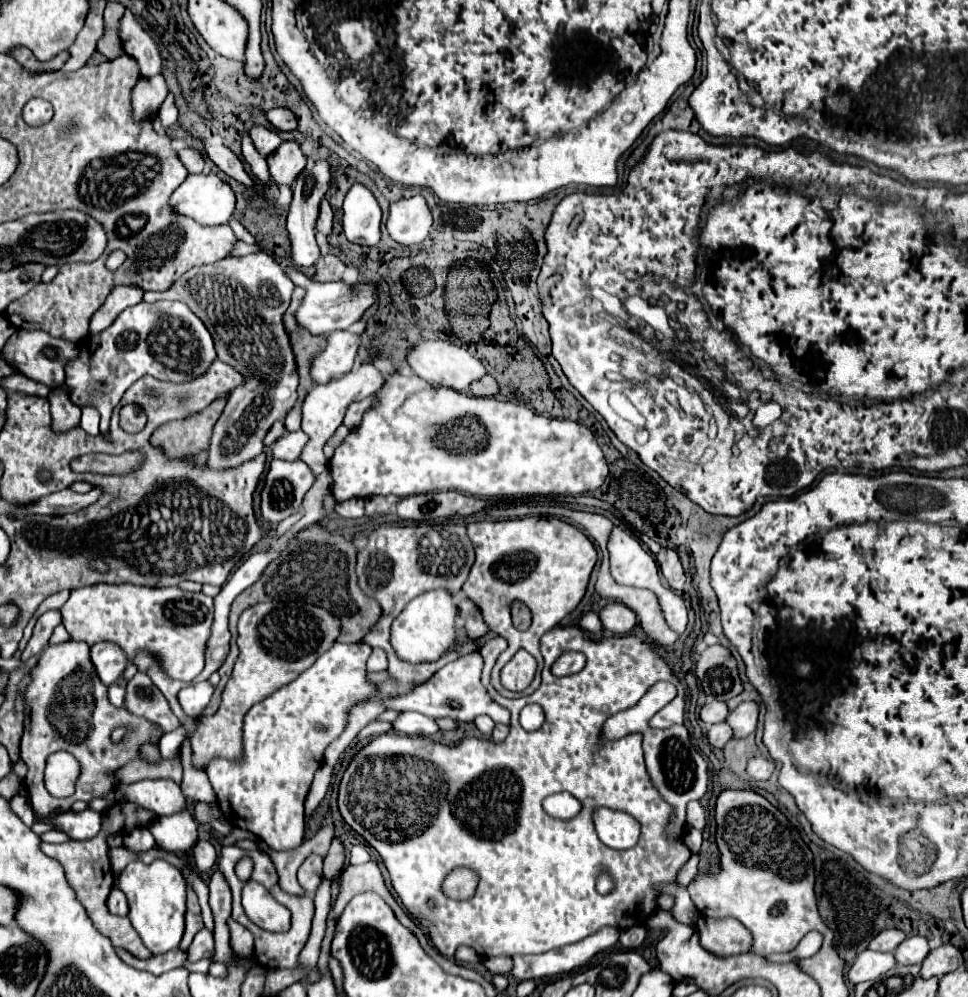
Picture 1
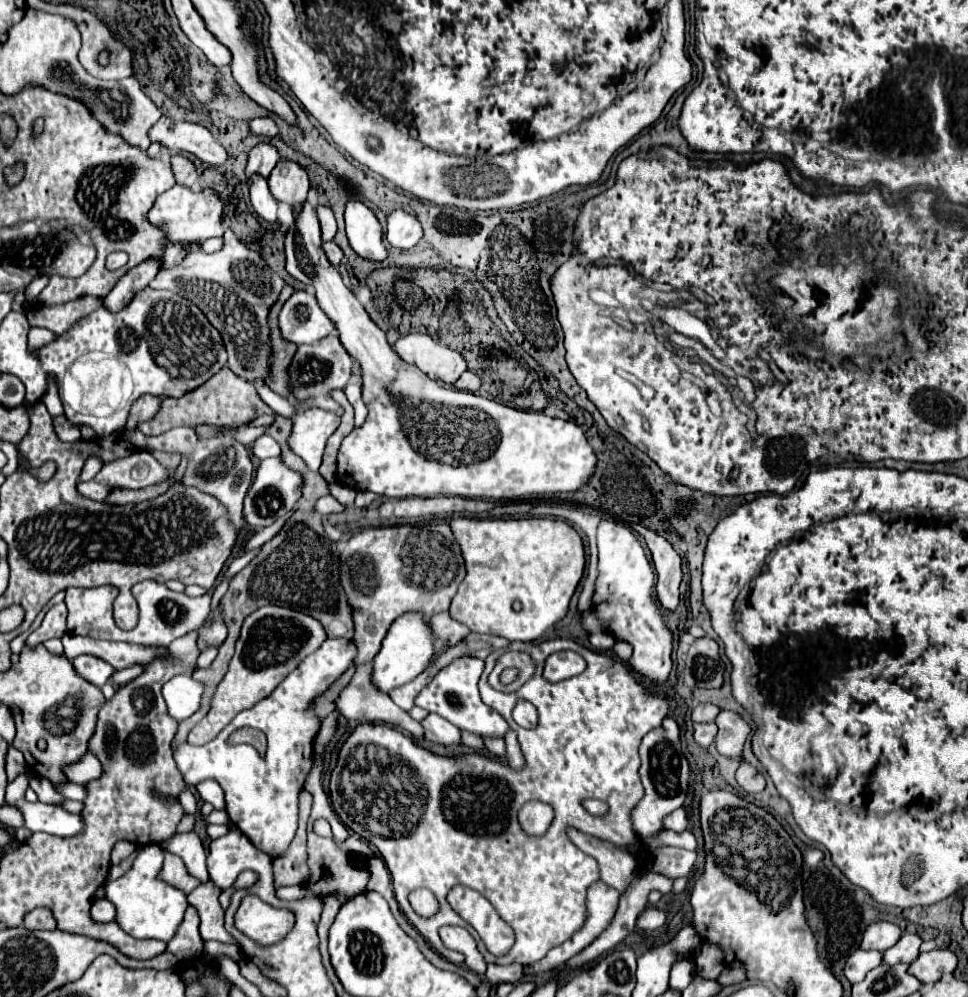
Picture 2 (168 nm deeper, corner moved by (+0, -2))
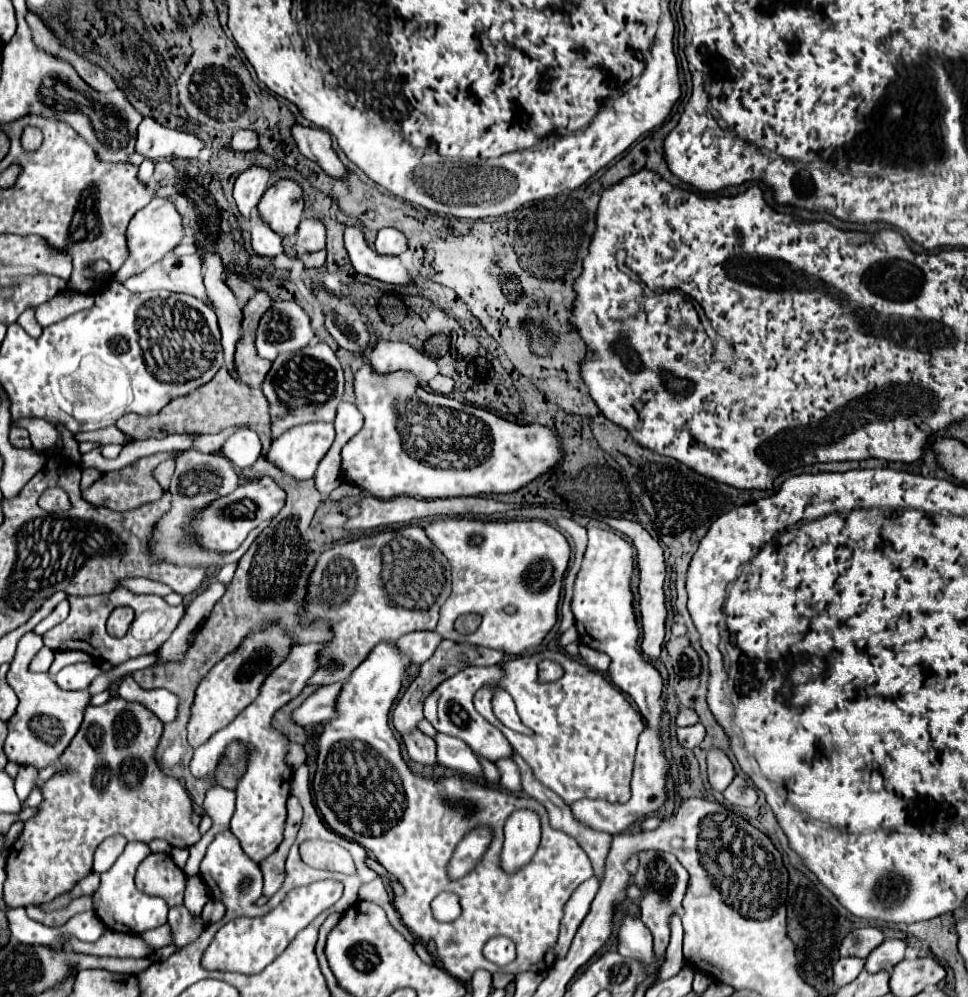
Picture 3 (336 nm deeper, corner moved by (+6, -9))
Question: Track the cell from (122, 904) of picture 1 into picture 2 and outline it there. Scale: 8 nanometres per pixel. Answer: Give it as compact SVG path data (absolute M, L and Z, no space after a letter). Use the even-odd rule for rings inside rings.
M107 898L95 900L91 906L91 918L93 918L93 922L99 922L99 924L113 922L115 920L115 906Z

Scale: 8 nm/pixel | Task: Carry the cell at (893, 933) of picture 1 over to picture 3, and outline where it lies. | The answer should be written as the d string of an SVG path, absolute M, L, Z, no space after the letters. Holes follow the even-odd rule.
M863 927L863 929L853 929L845 939L843 945L839 947L841 957L867 957L871 949L879 947L885 941L885 935L877 927Z

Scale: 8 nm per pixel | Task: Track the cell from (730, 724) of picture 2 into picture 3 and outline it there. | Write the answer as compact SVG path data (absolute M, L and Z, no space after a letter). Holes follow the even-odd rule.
M711 749L707 755L707 775L713 789L723 791L735 777L733 763L721 749Z

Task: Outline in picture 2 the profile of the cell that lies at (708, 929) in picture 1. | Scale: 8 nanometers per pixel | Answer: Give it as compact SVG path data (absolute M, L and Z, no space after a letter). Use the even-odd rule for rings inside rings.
M701 944L701 948L695 952L697 962L697 974L707 980L717 980L723 966L723 952L715 944Z

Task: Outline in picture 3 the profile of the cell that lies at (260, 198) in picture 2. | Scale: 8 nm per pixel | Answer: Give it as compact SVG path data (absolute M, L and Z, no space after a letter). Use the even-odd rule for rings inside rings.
M257 209L251 211L249 223L251 223L251 245L253 245L255 253L265 255L265 257L275 257L275 255L279 255L283 251L281 235L275 233L267 225L267 221L259 215Z

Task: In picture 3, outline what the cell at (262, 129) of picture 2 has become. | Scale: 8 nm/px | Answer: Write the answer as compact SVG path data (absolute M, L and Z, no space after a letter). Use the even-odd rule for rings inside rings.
M251 129L237 131L237 133L233 135L231 147L233 147L235 151L253 151L253 149L259 147L259 135L253 133Z

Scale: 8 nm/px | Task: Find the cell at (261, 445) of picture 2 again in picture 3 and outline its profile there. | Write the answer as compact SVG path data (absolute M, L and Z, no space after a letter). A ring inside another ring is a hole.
M251 429L239 431L233 437L227 439L221 453L237 467L237 469L249 469L259 457L261 457L261 441Z

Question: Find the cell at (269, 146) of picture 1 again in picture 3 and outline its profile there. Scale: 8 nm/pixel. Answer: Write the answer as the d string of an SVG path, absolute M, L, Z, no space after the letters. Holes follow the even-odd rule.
M259 165L247 167L237 177L233 199L235 199L237 209L243 217L249 217L249 213L257 207L261 195L269 187L269 177L271 177L271 173L265 167L259 167Z

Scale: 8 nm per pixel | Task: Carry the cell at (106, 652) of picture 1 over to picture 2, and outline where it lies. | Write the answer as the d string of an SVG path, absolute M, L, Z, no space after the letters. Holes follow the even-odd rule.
M89 654L73 658L73 666L81 678L85 678L87 682L91 682L95 686L103 686L105 682L109 682L111 674L115 672L115 668L111 664L107 664L105 660L97 658L97 656L89 656Z

